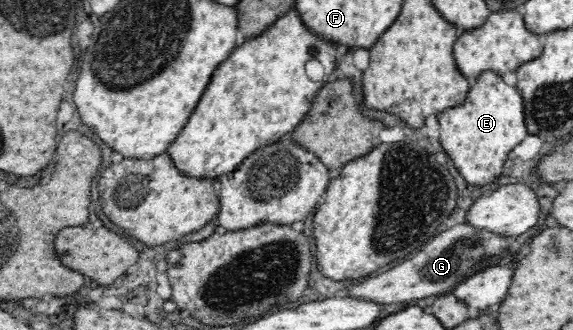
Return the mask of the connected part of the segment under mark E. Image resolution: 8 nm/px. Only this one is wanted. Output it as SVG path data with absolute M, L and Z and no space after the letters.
M485 71L472 83L462 106L437 115L441 146L467 184L486 186L503 178L508 153L528 136L523 108L524 98L518 88L505 84L500 75Z

